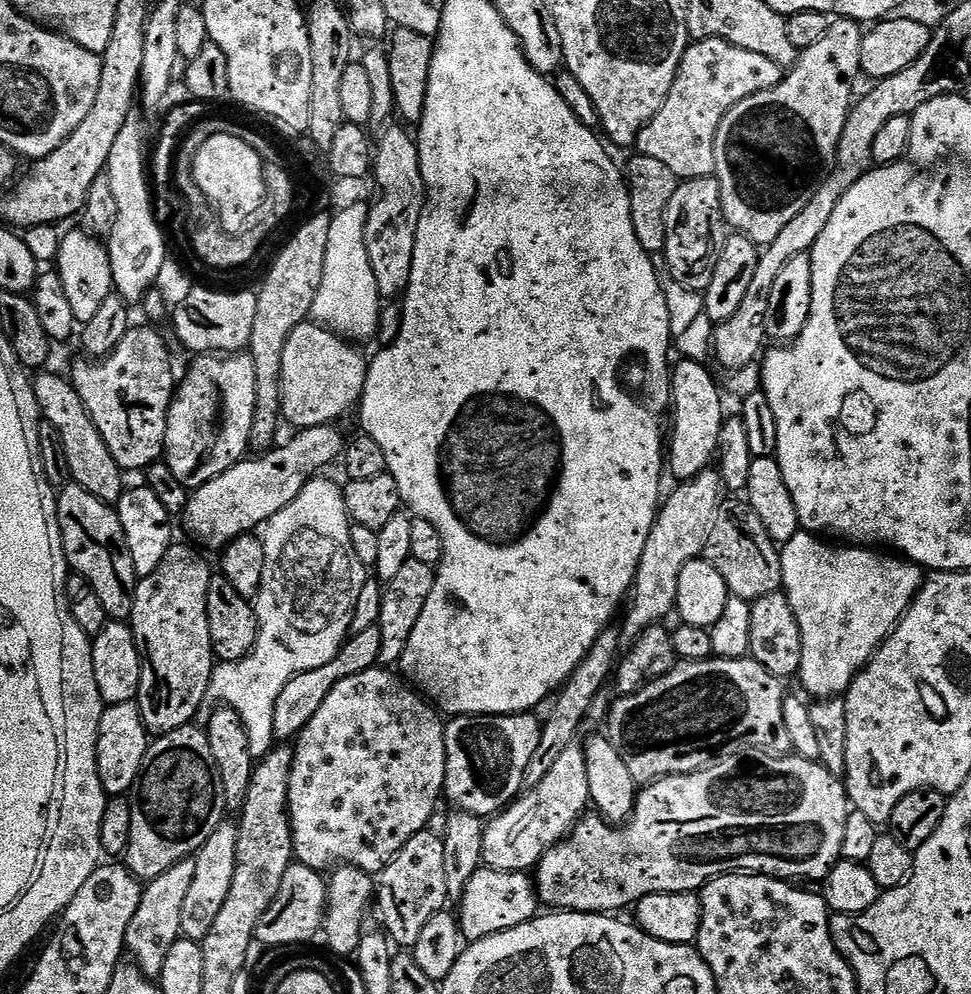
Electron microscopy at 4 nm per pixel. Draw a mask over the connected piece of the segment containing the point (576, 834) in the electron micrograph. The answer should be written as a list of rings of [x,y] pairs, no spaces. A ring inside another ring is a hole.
[[[736,752],[732,756],[723,757],[719,762],[700,768],[690,774],[681,776],[664,776],[661,780],[653,780],[651,784],[641,787],[636,797],[636,808],[632,811],[632,819],[623,826],[609,824],[607,820],[596,814],[588,814],[577,823],[576,827],[557,842],[553,848],[544,851],[544,857],[534,869],[534,885],[541,905],[549,904],[552,910],[565,912],[599,912],[601,914],[619,913],[619,908],[635,905],[644,896],[659,892],[696,892],[703,889],[715,876],[729,874],[755,874],[758,876],[774,876],[789,882],[795,876],[805,876],[808,880],[823,881],[836,861],[840,859],[842,837],[846,831],[846,818],[850,811],[848,789],[839,776],[830,774],[815,760],[807,760],[795,754],[773,754],[770,752]]]

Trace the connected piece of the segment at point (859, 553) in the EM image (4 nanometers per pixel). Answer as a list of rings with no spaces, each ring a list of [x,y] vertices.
[[[803,530],[794,534],[794,538],[790,538],[788,544],[783,545],[780,561],[782,562],[782,578],[784,579],[782,591],[788,597],[790,606],[794,610],[794,618],[798,618],[798,626],[802,634],[802,666],[798,673],[798,681],[800,680],[801,686],[809,692],[807,695],[816,700],[843,697],[847,693],[848,687],[854,682],[854,678],[867,666],[877,648],[896,629],[896,623],[902,619],[908,607],[912,605],[912,599],[919,592],[922,583],[922,569],[919,564],[914,564],[911,560],[901,558],[896,554],[885,554],[883,551],[873,550],[868,546],[837,546],[835,543],[825,542],[821,537]]]

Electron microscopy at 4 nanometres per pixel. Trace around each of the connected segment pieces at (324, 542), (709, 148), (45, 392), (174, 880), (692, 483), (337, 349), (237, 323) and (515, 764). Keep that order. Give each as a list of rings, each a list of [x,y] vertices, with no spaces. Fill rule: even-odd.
[[[313,478],[288,506],[278,510],[262,528],[264,565],[262,582],[254,601],[256,621],[260,629],[252,652],[229,664],[220,662],[213,667],[208,696],[223,702],[242,718],[253,757],[259,758],[277,743],[274,732],[274,704],[282,688],[292,676],[326,665],[339,654],[352,629],[354,606],[358,593],[370,579],[369,569],[358,562],[350,542],[352,524],[348,518],[343,487],[332,480]]]
[[[722,38],[689,43],[678,66],[674,86],[670,86],[662,110],[658,110],[638,134],[635,151],[662,162],[662,166],[671,170],[680,182],[712,176],[716,171],[714,138],[718,126],[722,126],[722,118],[726,118],[742,98],[778,86],[784,74],[785,69],[770,62],[770,58],[754,54],[754,50],[742,50],[742,46],[734,46]]]
[[[44,370],[39,373],[40,377],[35,377],[32,389],[36,395],[36,401],[40,407],[41,417],[62,438],[62,450],[66,450],[66,466],[71,483],[82,486],[94,498],[98,498],[103,504],[115,506],[122,498],[126,490],[124,484],[125,469],[114,462],[114,454],[110,454],[110,446],[102,442],[102,434],[98,434],[98,426],[90,418],[82,398],[78,398],[76,387],[71,379],[55,376],[54,373]]]
[[[189,858],[170,866],[166,874],[158,874],[158,878],[147,881],[140,894],[140,905],[130,918],[130,926],[126,926],[125,949],[132,952],[131,959],[136,967],[149,978],[159,977],[162,962],[166,962],[166,954],[170,954],[170,946],[181,939],[180,922],[182,920],[182,902],[186,902],[186,893],[194,882],[195,859]]]
[[[716,470],[699,472],[693,480],[685,480],[675,485],[672,493],[667,493],[666,499],[661,503],[656,521],[650,530],[650,538],[646,538],[646,550],[642,550],[640,564],[636,568],[636,583],[632,585],[630,601],[632,605],[623,613],[622,636],[625,641],[637,640],[650,626],[661,623],[663,617],[676,606],[678,594],[678,574],[682,574],[682,566],[686,562],[697,559],[703,553],[704,543],[710,534],[710,526],[714,526],[716,511],[722,499],[720,473]]]
[[[315,322],[297,324],[286,338],[285,349],[282,352],[281,368],[281,398],[280,415],[283,423],[293,424],[293,429],[321,427],[324,424],[335,425],[339,416],[355,409],[364,393],[364,383],[368,373],[369,361],[359,352],[355,343],[349,342],[343,336],[337,336],[328,328]]]
[[[194,286],[186,300],[171,313],[176,336],[195,354],[240,354],[250,342],[254,325],[257,293],[215,292],[212,288]]]
[[[527,712],[513,716],[453,716],[444,726],[446,748],[446,774],[443,795],[453,809],[469,812],[481,818],[491,818],[508,807],[521,795],[524,788],[526,766],[534,750],[538,750],[541,722]]]

